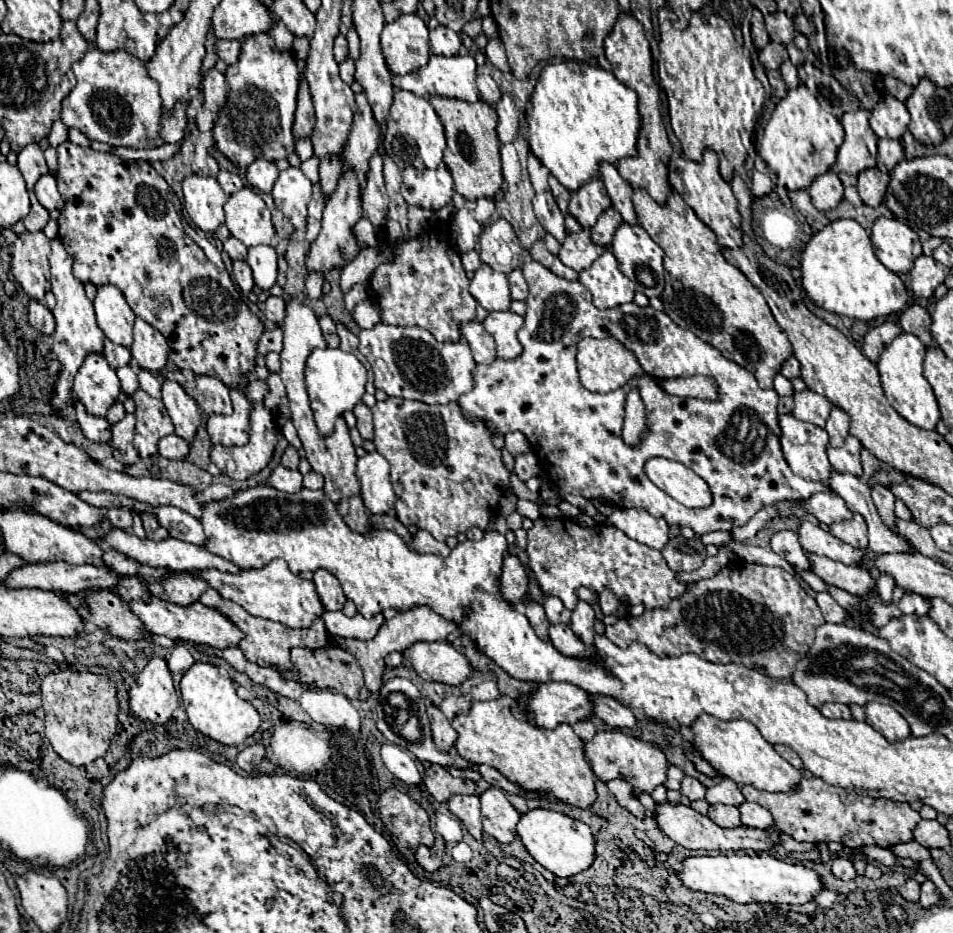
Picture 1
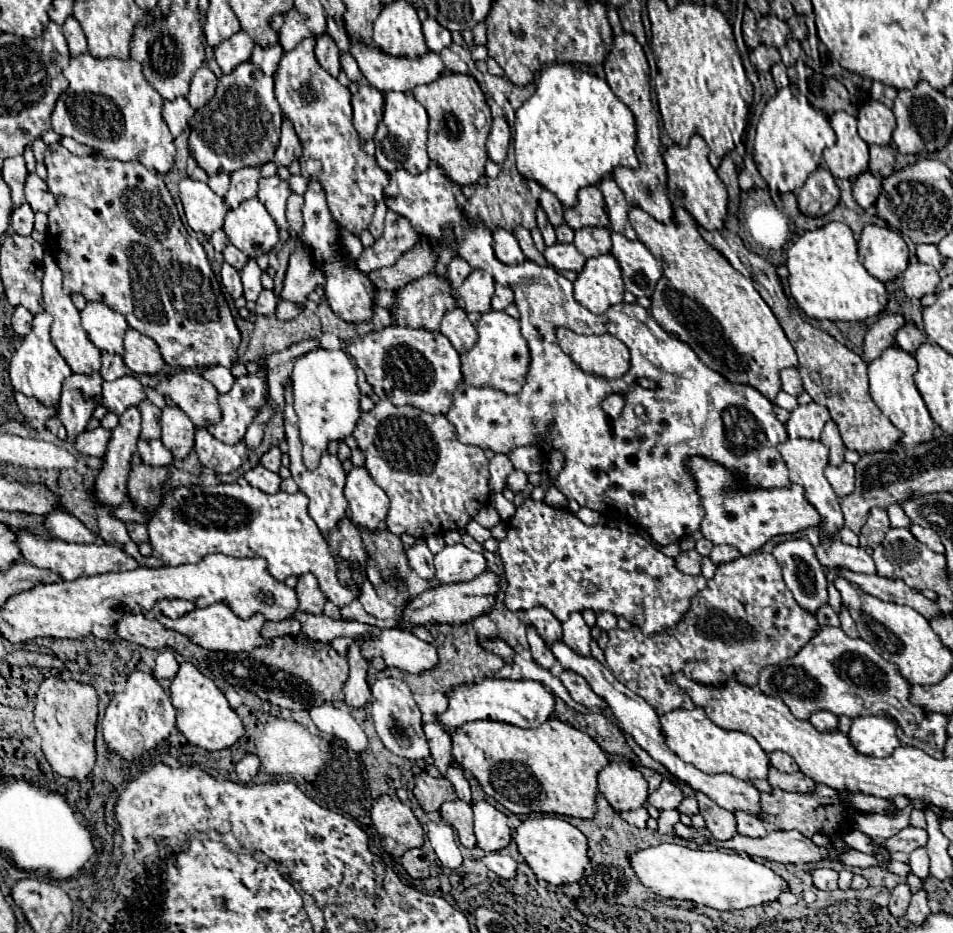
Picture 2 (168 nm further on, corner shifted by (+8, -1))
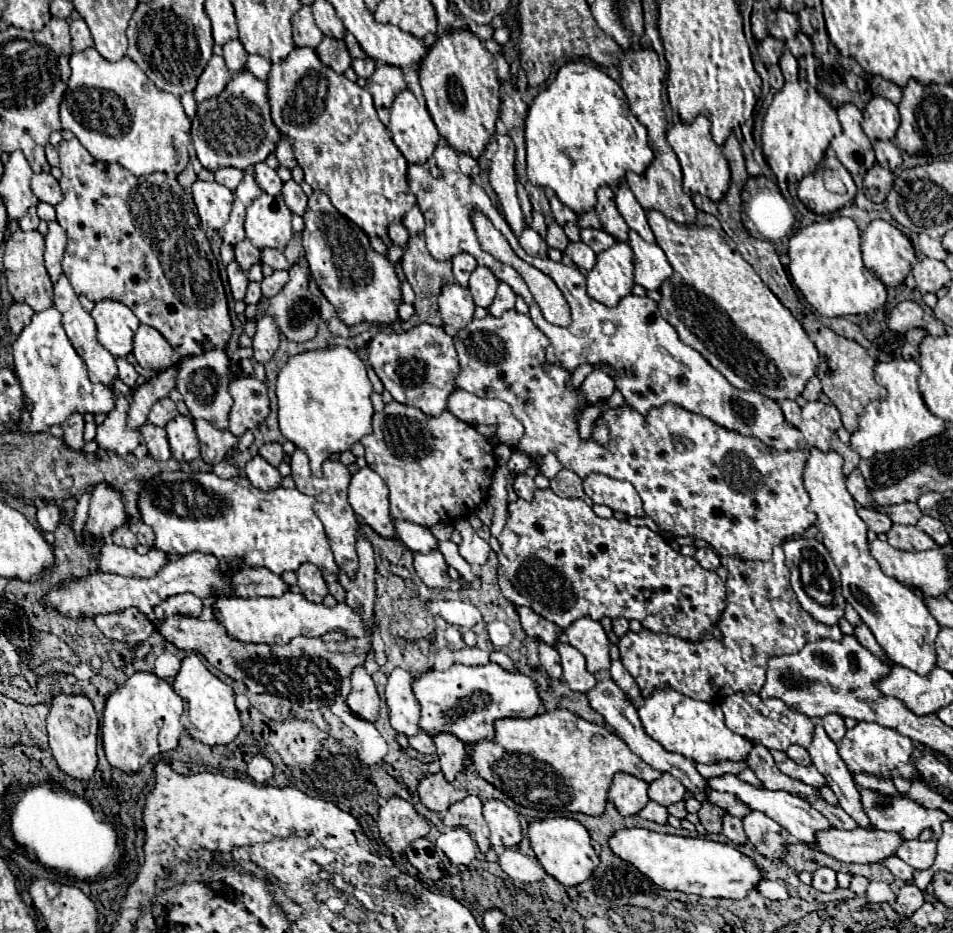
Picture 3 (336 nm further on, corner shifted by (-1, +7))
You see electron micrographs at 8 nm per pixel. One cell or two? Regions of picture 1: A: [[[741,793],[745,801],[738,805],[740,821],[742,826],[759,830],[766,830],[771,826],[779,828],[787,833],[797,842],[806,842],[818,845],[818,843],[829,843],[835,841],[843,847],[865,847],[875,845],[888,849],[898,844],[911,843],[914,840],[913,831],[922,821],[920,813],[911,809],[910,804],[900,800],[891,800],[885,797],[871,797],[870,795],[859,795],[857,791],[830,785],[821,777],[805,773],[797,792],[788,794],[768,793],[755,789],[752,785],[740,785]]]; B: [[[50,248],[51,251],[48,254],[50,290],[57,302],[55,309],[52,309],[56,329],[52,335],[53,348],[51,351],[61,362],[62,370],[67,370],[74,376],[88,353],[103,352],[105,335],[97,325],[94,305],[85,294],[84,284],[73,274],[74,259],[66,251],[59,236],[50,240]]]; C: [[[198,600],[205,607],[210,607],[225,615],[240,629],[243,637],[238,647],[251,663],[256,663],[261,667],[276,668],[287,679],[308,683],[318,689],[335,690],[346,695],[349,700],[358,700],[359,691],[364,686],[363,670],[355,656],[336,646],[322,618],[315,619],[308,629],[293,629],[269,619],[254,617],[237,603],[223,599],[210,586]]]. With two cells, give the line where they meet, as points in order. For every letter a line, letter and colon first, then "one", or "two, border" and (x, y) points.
A: two, border (746, 800), (758, 802), (771, 815), (774, 825)
B: one
C: two, border (336, 646), (316, 650), (296, 647), (290, 652), (296, 670), (293, 673), (280, 670)

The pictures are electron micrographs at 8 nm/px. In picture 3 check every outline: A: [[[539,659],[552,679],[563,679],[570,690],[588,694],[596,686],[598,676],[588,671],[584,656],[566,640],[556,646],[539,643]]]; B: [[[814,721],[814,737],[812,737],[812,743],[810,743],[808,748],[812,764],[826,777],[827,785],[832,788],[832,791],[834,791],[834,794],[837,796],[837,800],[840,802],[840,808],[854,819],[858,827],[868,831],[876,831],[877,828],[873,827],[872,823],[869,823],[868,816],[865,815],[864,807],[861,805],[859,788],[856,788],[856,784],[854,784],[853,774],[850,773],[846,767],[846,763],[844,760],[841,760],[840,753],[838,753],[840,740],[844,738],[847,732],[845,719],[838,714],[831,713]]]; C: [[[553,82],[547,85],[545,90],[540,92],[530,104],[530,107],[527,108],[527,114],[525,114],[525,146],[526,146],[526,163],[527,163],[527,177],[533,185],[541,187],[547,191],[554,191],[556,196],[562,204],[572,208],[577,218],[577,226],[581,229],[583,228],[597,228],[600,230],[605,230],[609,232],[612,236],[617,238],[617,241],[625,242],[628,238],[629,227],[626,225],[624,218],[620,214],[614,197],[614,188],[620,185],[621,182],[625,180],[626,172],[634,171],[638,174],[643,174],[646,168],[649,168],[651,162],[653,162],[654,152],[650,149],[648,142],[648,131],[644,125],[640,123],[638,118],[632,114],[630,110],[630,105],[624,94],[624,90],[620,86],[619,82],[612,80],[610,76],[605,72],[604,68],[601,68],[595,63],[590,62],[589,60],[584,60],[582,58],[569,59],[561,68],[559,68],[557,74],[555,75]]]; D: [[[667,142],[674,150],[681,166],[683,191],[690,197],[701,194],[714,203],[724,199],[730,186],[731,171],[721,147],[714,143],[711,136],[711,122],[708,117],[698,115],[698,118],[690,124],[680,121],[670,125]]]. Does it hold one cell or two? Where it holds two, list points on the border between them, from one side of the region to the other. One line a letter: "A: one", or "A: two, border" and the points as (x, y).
A: two, border (555, 646), (559, 653), (563, 678)
B: two, border (819, 719), (818, 721), (825, 733), (838, 745)
C: two, border (613, 188), (609, 185), (602, 185), (595, 192), (595, 204), (578, 215)
D: one

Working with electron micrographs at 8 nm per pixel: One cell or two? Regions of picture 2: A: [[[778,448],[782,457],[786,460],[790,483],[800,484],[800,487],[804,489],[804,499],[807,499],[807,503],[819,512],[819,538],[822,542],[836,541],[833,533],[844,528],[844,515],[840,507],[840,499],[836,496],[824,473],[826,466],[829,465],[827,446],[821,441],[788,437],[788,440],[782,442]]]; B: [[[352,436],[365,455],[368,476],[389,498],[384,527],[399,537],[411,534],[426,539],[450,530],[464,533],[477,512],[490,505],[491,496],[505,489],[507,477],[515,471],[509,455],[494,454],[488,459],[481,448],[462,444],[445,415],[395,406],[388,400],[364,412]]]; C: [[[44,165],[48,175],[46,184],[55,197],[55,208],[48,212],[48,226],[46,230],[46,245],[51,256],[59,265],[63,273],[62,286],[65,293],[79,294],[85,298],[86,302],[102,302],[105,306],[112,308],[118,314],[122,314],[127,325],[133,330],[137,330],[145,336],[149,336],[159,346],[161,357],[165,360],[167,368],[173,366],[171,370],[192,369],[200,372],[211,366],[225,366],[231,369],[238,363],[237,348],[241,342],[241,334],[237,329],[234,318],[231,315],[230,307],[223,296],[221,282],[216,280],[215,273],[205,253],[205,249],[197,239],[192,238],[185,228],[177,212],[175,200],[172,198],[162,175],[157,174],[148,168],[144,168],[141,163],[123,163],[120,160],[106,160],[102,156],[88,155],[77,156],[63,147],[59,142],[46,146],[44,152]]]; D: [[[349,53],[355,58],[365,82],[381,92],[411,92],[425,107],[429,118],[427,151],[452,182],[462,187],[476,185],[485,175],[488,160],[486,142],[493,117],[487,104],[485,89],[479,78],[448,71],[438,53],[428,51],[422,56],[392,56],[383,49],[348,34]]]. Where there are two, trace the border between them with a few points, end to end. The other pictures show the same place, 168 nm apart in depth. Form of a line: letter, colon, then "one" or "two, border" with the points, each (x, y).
A: one
B: two, border (490, 459), (487, 485), (491, 495)
C: one
D: two, border (447, 71), (441, 73), (428, 83), (416, 85), (411, 91)

